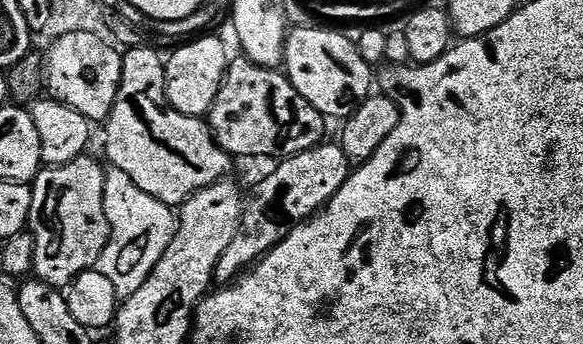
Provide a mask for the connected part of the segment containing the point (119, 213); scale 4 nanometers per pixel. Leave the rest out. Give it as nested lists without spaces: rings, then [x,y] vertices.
[[[108,167],[105,176],[105,218],[107,219],[107,245],[99,255],[97,271],[105,274],[120,297],[132,296],[149,278],[157,262],[165,254],[175,236],[177,216],[172,205],[145,194],[125,170]]]

